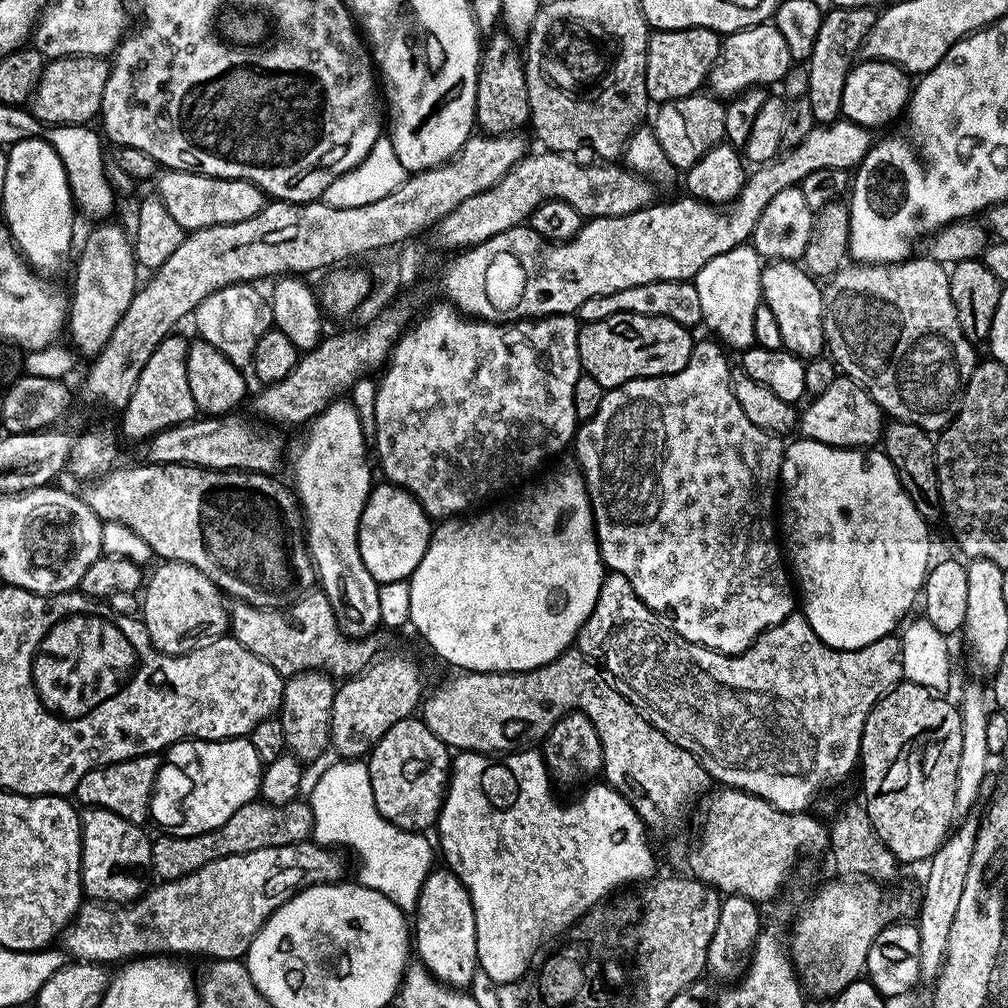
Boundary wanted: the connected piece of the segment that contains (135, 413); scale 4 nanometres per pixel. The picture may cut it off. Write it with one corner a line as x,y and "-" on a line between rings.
173,334
158,342
154,354
150,354
150,362
146,362
134,394
130,394
130,402
122,410
124,432
130,439
147,441
162,430
189,423
197,415
194,394
190,394
190,381
186,378
188,346
187,339

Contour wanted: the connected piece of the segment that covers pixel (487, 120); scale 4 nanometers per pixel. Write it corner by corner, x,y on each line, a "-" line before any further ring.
497,30
487,37
480,54
480,69
476,72
476,124
481,133
510,136
519,133
531,115
521,45
507,31

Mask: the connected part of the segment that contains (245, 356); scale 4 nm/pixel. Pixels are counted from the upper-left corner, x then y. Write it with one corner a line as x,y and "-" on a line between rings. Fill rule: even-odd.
255,283
231,284
222,290
214,290
197,306
194,313
196,333
199,339
210,342
214,350
222,350
234,366
244,370
254,358
254,350
262,336
274,328
272,323
272,305
269,297
259,292

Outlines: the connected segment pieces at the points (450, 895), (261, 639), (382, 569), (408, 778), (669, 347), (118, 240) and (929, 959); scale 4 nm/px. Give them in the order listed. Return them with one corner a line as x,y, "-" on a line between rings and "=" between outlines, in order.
433,867
426,882
422,882
414,913
414,952
420,955
417,956
419,963
449,988
467,989
468,983
478,976
474,906
466,886
462,886
460,879
447,867
=
319,590
304,593
286,608
256,608
253,604
233,603
230,635
246,646
246,650
270,662
285,678
309,670
326,672
333,678
351,678
367,668
378,652
372,638
356,638
351,642
346,639
326,594
=
387,482
377,483
368,493
358,534
358,546
366,570
370,570
379,585
408,580
418,562
422,562
433,531
433,521
424,512
424,507
405,488
=
409,718
402,722
394,722
386,734
372,747
366,757
370,786
374,790
374,802
378,806
378,814
407,832
424,832
435,825
440,815
440,807
444,805
444,794
448,787
450,775
450,749
424,725
423,719
=
623,312
581,323
579,330
578,354
583,375
594,378
606,390
649,376
672,376
690,362
694,343
689,329
665,316
=
97,223
97,228
85,238
76,260
76,277
72,280
66,332
72,335
75,351
87,358
95,358
110,342
118,322
122,322
122,314
126,314
126,306
130,306
138,291
133,241
129,233
127,236
118,225
110,223
=
965,819
964,824
955,829
935,852
927,865
928,877
924,880
924,897
920,900
920,974
925,981
935,981
946,954
946,942
950,942
950,926
954,913
958,911
958,901
962,899
962,889
966,882
966,870
970,866
970,854
974,854
977,821

